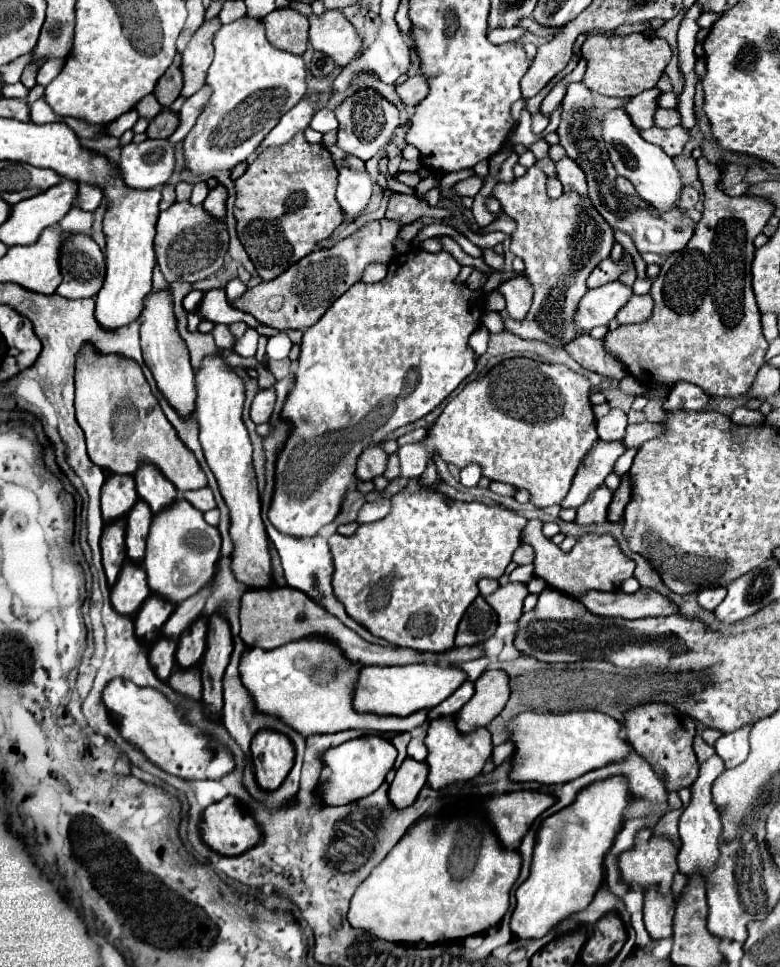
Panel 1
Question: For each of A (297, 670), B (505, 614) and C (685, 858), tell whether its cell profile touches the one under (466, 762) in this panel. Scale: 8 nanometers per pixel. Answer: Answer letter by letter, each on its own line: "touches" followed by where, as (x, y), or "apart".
A: touches (424, 741)
B: apart
C: apart

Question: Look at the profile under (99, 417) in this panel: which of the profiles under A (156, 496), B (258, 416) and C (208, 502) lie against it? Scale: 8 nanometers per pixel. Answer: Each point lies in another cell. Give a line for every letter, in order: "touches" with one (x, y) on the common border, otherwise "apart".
A: touches (161, 473)
B: apart
C: touches (193, 489)

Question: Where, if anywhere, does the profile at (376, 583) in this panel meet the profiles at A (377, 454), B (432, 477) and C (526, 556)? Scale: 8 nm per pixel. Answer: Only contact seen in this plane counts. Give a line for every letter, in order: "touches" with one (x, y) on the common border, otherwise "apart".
A: apart
B: touches (425, 485)
C: touches (515, 550)

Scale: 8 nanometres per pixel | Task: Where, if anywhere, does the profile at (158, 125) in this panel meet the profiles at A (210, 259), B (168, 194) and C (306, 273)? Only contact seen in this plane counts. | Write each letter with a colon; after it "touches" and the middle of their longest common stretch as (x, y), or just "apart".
A: apart
B: apart
C: apart

